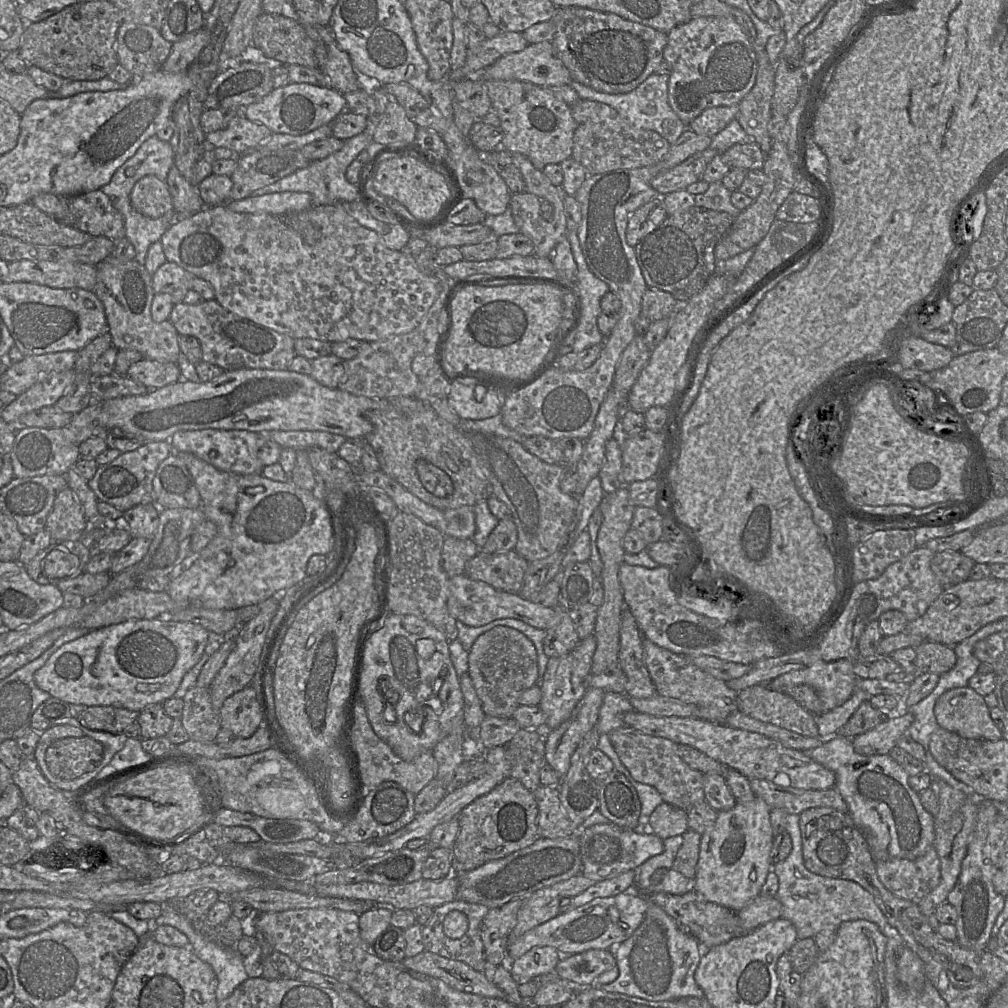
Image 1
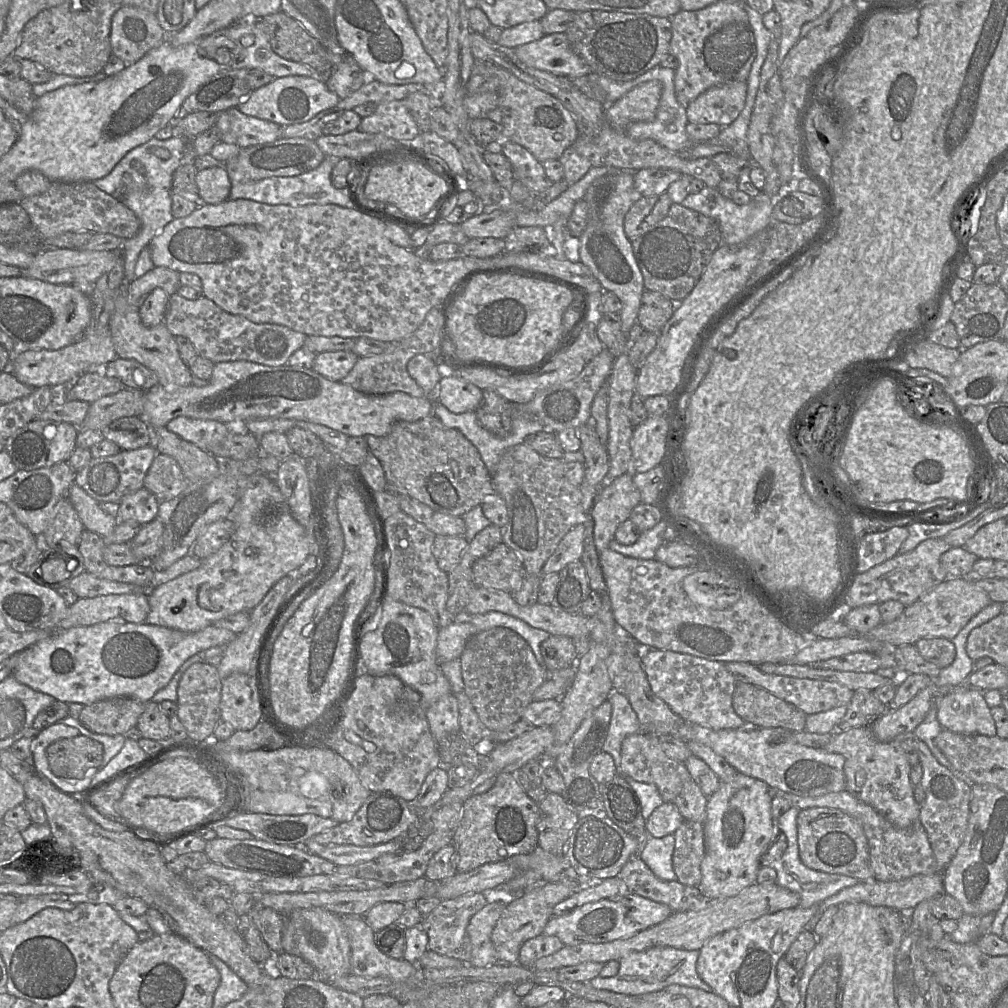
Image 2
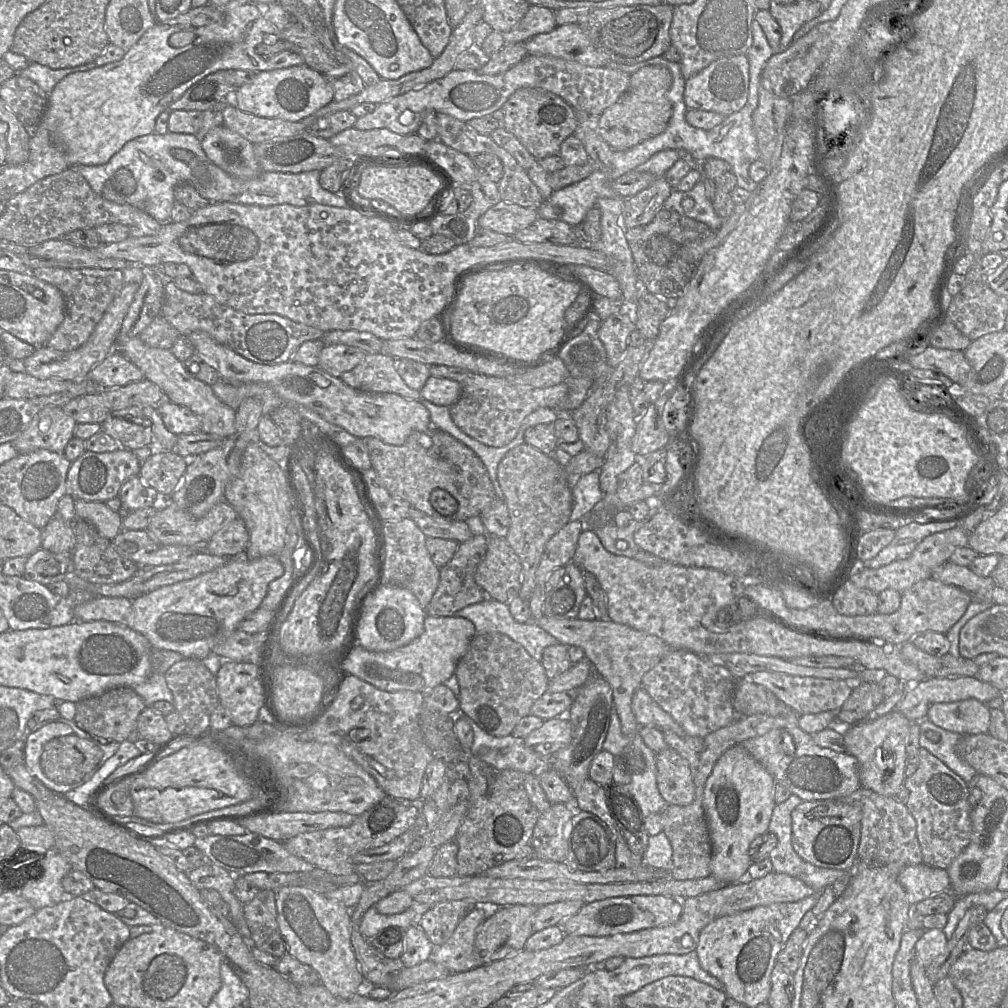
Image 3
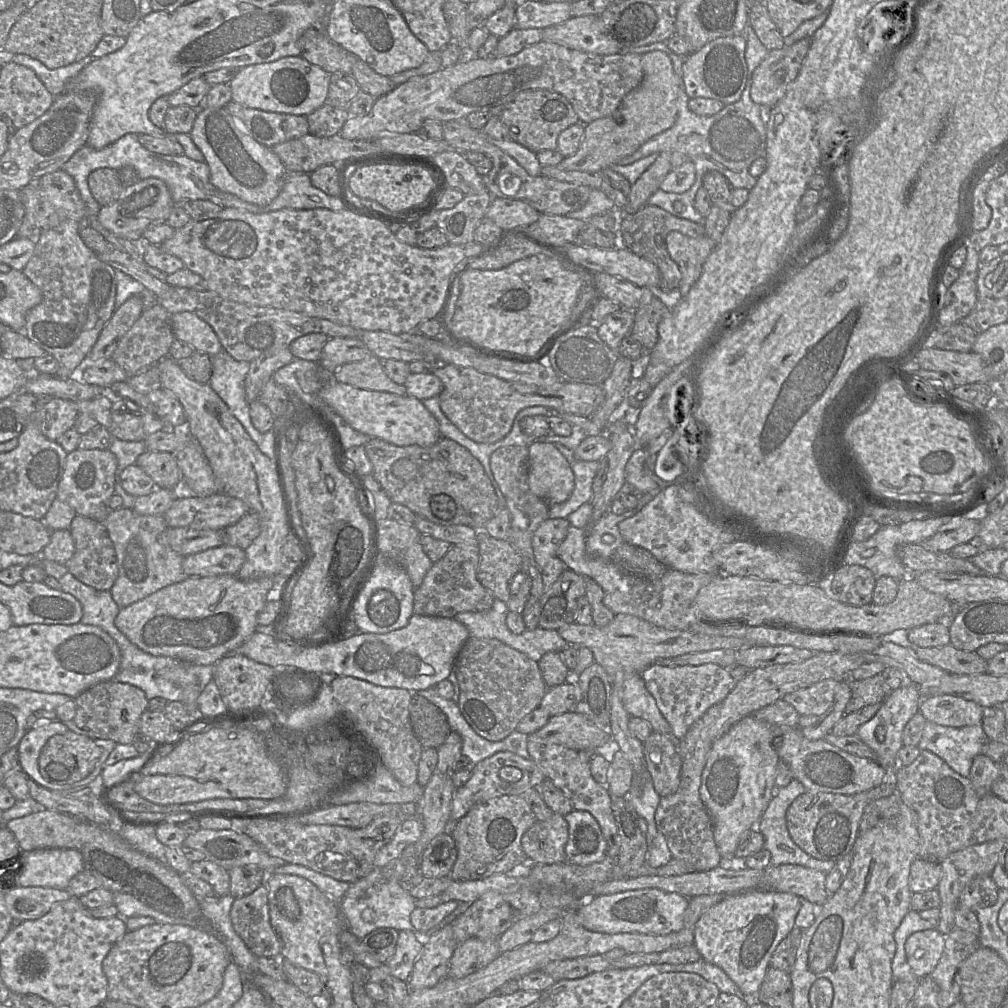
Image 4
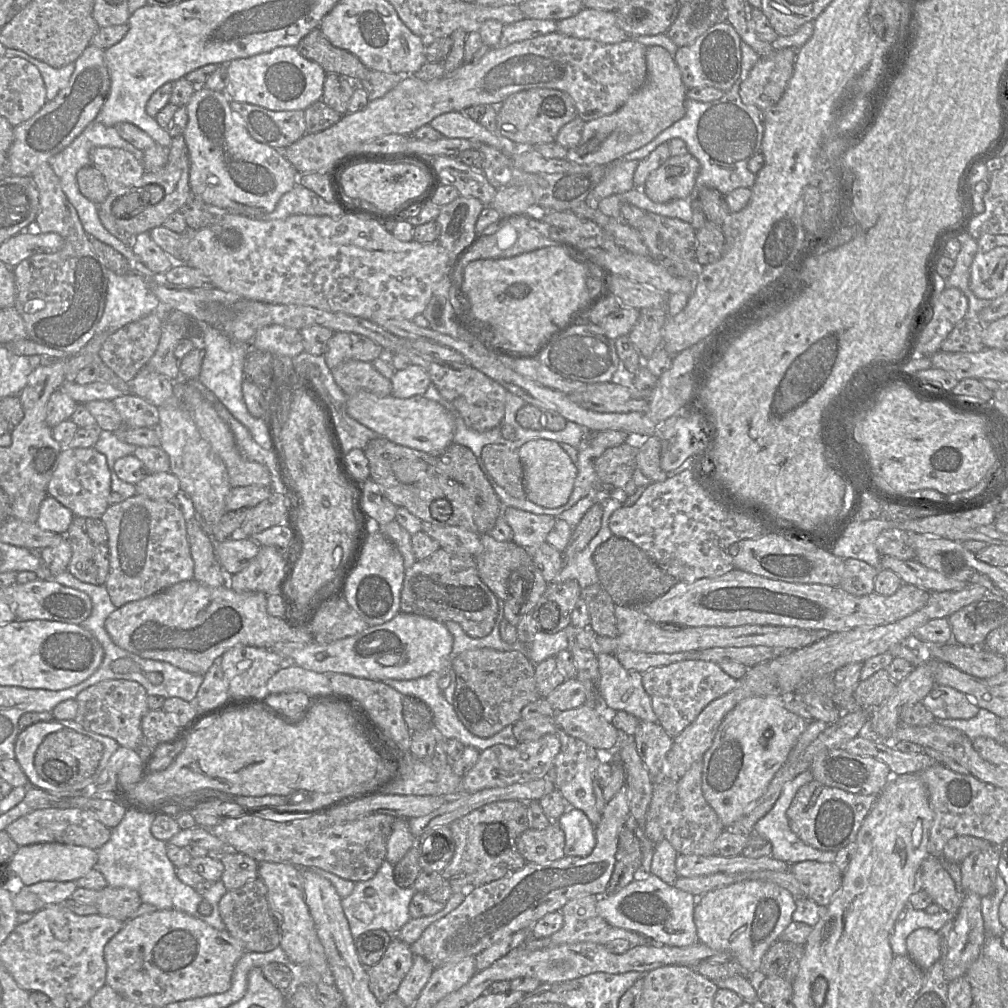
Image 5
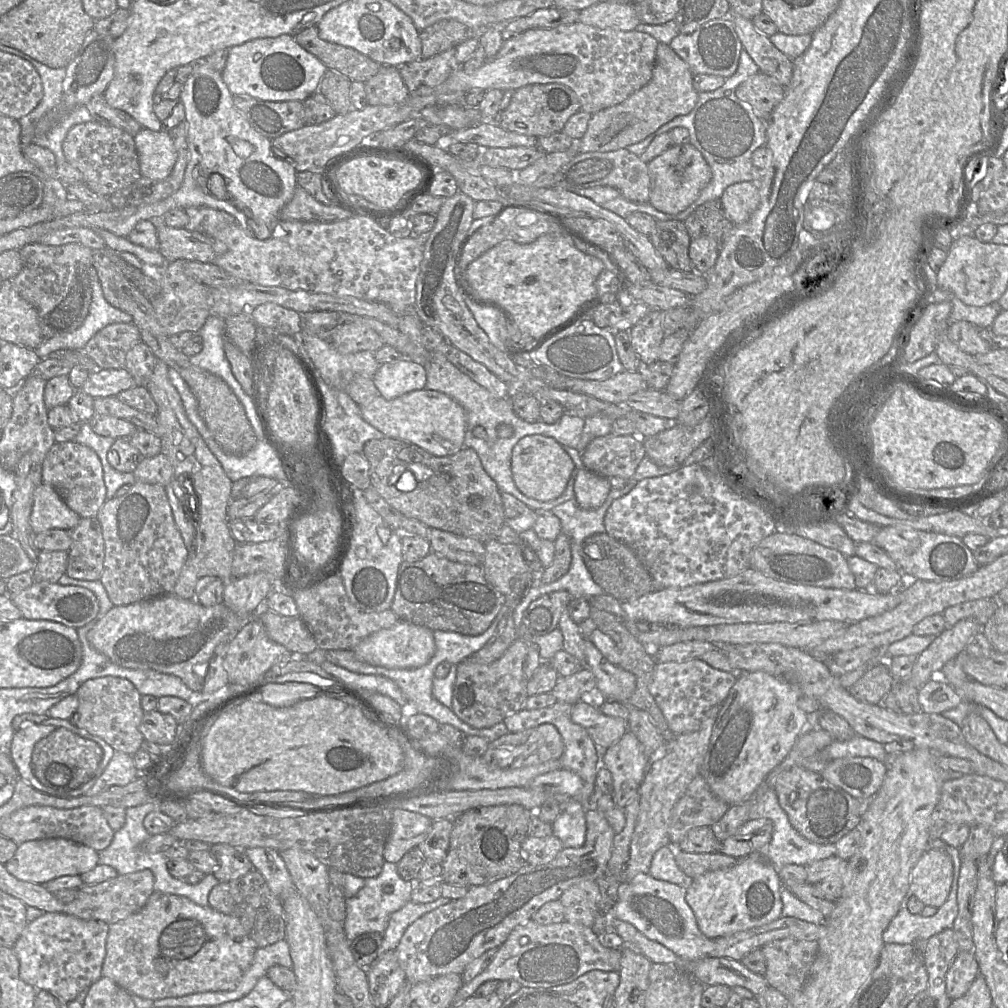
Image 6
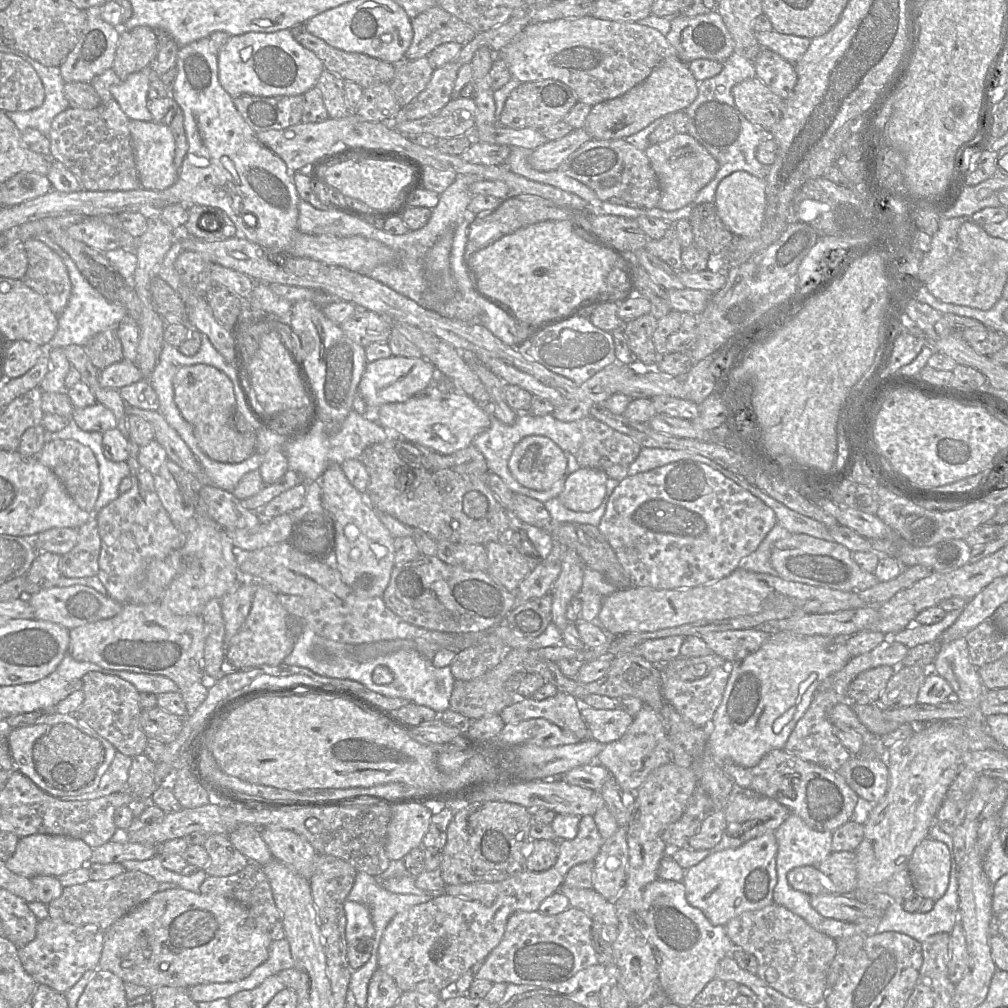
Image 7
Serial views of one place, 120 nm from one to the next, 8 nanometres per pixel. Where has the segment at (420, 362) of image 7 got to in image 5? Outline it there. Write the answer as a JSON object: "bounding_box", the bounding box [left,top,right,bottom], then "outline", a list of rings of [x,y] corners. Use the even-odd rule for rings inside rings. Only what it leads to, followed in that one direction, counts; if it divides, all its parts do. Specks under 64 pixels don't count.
{"bounding_box":[390,364,432,398],"outline":[[[413,364],[408,365],[405,369],[396,370],[390,381],[392,384],[391,395],[396,398],[423,395],[432,383],[426,371]]]}

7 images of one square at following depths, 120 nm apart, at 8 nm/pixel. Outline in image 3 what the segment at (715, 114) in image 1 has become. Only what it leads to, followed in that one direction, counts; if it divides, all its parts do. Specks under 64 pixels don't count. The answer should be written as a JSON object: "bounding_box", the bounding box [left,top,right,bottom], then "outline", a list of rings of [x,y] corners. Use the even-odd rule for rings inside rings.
{"bounding_box":[684,54,749,116],"outline":[[[746,54],[723,57],[710,63],[685,81],[684,101],[688,109],[713,111],[728,116],[741,110],[749,91],[749,63]]]}

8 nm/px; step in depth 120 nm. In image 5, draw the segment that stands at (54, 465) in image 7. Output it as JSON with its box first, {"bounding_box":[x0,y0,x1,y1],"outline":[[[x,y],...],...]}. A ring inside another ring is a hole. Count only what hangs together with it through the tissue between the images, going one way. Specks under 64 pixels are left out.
{"bounding_box":[46,447,112,519],"outline":[[[64,447],[46,491],[48,495],[70,509],[75,517],[101,519],[109,506],[109,496],[112,492],[111,475],[106,456],[94,447]]]}

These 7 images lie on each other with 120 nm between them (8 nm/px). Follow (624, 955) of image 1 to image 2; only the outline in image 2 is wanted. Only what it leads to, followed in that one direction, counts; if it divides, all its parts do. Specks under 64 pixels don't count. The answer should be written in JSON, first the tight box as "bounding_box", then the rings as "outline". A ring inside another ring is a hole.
{"bounding_box":[589,946,711,995],"outline":[[[655,946],[622,957],[618,973],[613,977],[597,976],[589,981],[597,990],[608,990],[625,995],[641,995],[659,991],[669,985],[679,984],[711,992],[696,971],[699,950],[682,950],[668,946]]]}

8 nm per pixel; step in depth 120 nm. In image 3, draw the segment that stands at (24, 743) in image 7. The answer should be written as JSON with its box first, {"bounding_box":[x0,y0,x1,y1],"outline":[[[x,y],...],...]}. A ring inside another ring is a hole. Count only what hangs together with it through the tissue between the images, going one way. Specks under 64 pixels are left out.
{"bounding_box":[24,720,81,797],"outline":[[[61,720],[53,721],[48,724],[45,724],[38,728],[36,731],[27,732],[27,734],[24,737],[25,741],[25,749],[24,749],[24,764],[29,770],[29,772],[38,778],[49,790],[53,791],[54,793],[57,793],[59,795],[64,795],[65,797],[73,797],[73,791],[80,787],[81,784],[57,784],[51,779],[49,779],[43,772],[41,768],[41,755],[44,751],[44,747],[46,743],[53,738],[60,737],[60,736],[66,736],[73,734],[73,729],[63,723]]]}

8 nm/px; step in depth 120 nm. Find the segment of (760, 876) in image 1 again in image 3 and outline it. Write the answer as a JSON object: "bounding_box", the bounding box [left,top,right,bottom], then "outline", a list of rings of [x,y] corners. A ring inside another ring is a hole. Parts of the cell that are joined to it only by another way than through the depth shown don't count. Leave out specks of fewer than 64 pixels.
{"bounding_box":[703,745,776,885],"outline":[[[741,745],[726,750],[717,760],[704,788],[703,807],[708,822],[712,856],[711,876],[726,885],[748,876],[752,864],[748,854],[751,842],[768,833],[776,805],[773,776]]]}

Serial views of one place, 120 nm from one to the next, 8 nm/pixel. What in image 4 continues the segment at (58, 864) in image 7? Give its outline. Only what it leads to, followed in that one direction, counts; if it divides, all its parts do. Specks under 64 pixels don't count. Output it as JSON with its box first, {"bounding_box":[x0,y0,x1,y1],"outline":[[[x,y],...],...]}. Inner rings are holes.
{"bounding_box":[15,848,84,889],"outline":[[[46,848],[22,852],[15,886],[67,889],[71,879],[84,869],[78,849]]]}

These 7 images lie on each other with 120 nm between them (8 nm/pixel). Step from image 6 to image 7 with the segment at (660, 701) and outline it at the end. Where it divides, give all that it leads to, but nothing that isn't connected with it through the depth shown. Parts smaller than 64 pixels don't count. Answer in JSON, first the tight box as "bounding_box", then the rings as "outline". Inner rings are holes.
{"bounding_box":[662,666,730,727],"outline":[[[729,666],[716,667],[704,677],[684,681],[662,672],[662,695],[686,720],[709,727],[719,707],[730,675]]]}

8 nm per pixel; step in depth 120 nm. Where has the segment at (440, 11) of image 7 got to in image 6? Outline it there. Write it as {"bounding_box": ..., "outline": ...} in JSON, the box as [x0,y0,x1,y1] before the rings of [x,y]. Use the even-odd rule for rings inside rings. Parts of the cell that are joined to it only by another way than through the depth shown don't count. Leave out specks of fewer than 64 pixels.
{"bounding_box":[419,20,477,59],"outline":[[[439,20],[419,32],[420,59],[428,59],[450,48],[455,48],[474,35],[477,34],[472,29],[457,20]]]}

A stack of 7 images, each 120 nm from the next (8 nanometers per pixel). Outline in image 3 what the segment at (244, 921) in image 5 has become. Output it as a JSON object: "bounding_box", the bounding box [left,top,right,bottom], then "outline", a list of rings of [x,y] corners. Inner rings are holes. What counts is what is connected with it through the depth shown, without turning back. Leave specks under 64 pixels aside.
{"bounding_box":[243,890,286,959],"outline":[[[260,890],[253,900],[244,904],[243,912],[252,945],[277,959],[283,956],[286,944],[277,922],[275,891]]]}

